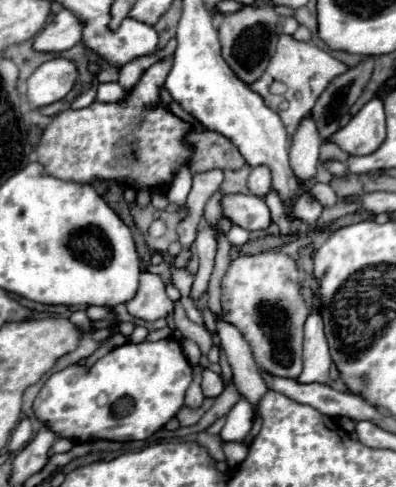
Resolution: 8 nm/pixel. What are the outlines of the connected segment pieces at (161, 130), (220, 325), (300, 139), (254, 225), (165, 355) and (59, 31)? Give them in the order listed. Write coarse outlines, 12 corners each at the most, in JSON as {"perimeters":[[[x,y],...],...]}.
{"perimeters":[[[171,57],[117,103],[43,129],[43,175],[167,191],[193,125],[159,97]],[[217,315],[217,335],[239,393],[255,407],[269,389],[249,341]],[[315,121],[297,129],[289,159],[303,185],[317,175],[321,137]],[[225,195],[229,219],[247,231],[267,231],[263,197]],[[177,339],[53,373],[33,409],[55,435],[149,439],[191,365]],[[61,9],[33,41],[61,53],[81,41],[81,23]]]}

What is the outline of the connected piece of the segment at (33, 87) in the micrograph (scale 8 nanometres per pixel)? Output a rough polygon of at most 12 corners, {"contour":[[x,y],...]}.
{"contour":[[45,61],[27,81],[33,109],[61,101],[77,81],[73,61]]}

